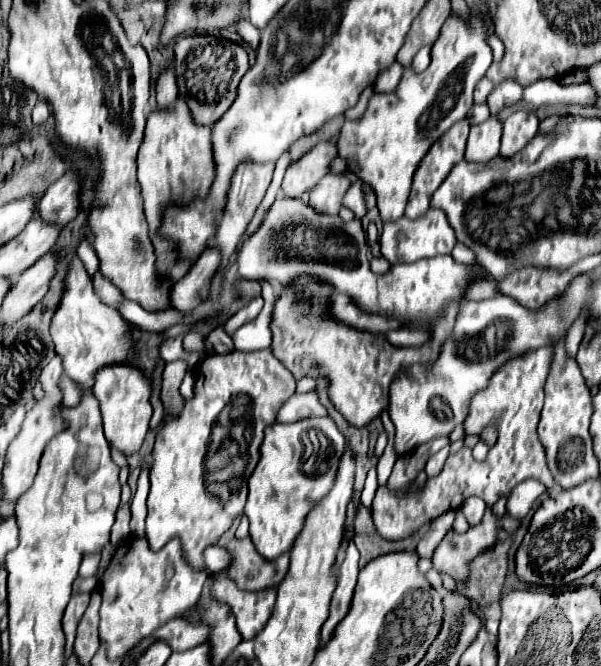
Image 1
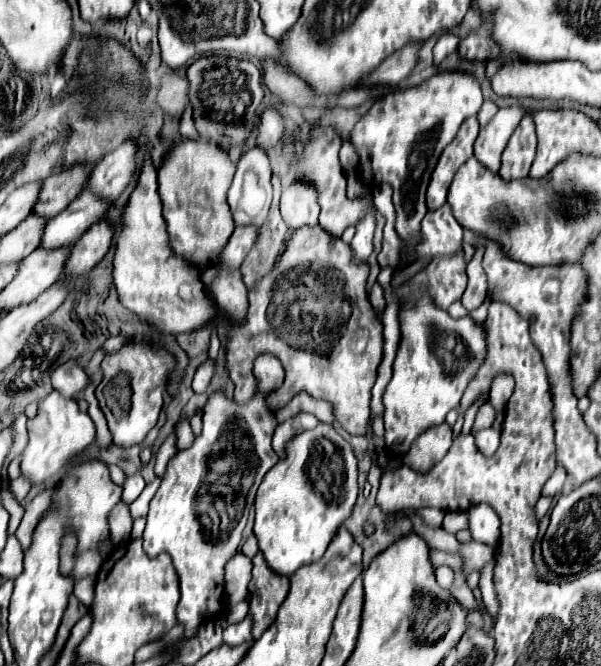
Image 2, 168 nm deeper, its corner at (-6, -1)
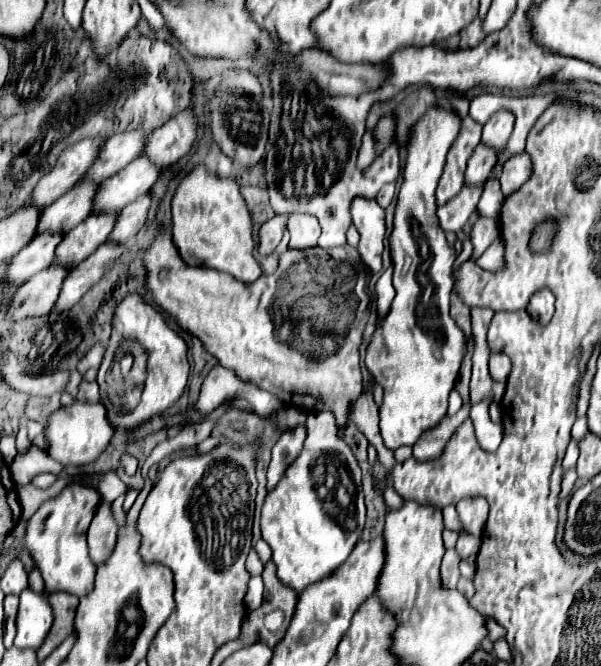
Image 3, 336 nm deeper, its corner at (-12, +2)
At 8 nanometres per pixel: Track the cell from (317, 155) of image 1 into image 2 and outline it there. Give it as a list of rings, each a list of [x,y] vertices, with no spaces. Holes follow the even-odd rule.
[[[292,183],[288,189],[282,191],[280,213],[288,229],[318,225],[318,203],[314,189],[306,183]]]

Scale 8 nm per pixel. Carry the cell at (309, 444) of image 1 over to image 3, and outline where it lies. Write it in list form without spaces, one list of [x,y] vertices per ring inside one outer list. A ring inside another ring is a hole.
[[[332,412],[310,414],[306,420],[306,428],[308,438],[300,456],[290,464],[288,472],[284,472],[276,488],[266,494],[262,506],[262,538],[272,548],[272,562],[276,564],[278,578],[296,592],[302,592],[308,584],[322,580],[348,558],[354,544],[360,540],[366,520],[362,470],[350,446],[338,436],[338,424]]]

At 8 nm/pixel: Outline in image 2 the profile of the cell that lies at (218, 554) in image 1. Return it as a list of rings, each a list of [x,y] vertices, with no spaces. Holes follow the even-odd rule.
[[[236,553],[234,559],[230,559],[230,563],[226,565],[226,601],[230,605],[236,605],[246,599],[250,571],[252,571],[252,559],[248,559],[242,553]]]

